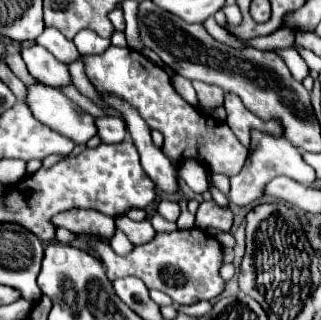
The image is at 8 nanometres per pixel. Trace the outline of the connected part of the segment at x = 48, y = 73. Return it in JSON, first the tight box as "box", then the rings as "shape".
{"box":[21,44,71,88],"shape":[[[36,44],[21,52],[27,70],[35,80],[43,80],[43,84],[49,84],[53,88],[63,88],[71,84],[69,66],[59,62],[55,56],[44,47]]]}

